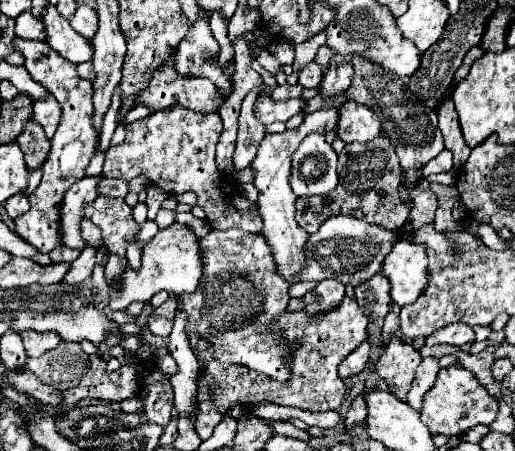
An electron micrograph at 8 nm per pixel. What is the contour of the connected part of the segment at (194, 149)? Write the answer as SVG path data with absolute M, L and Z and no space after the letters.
M181 106L157 110L143 120L127 124L125 142L105 152L103 176L121 180L147 176L151 184L163 188L167 194L195 192L211 228L241 228L245 232L261 232L263 222L257 206L245 200L239 188L229 184L215 164L214 147L222 129L219 114L197 114Z

